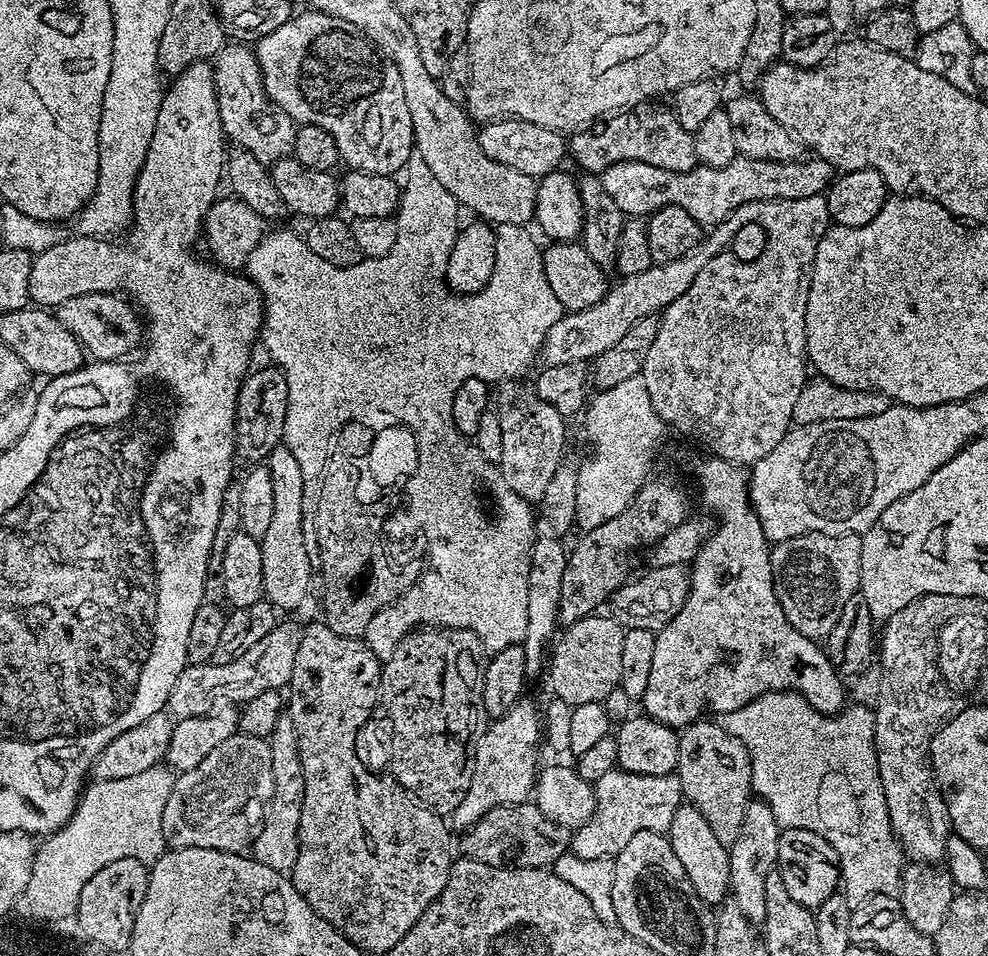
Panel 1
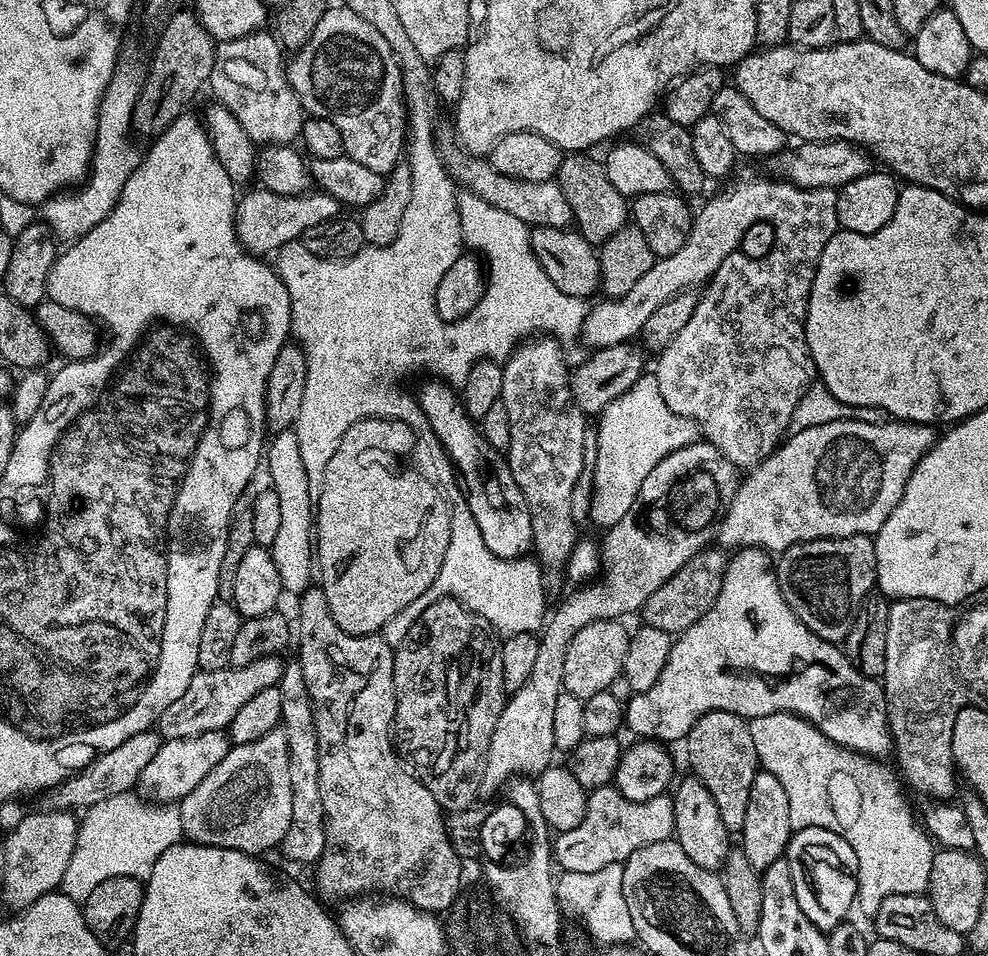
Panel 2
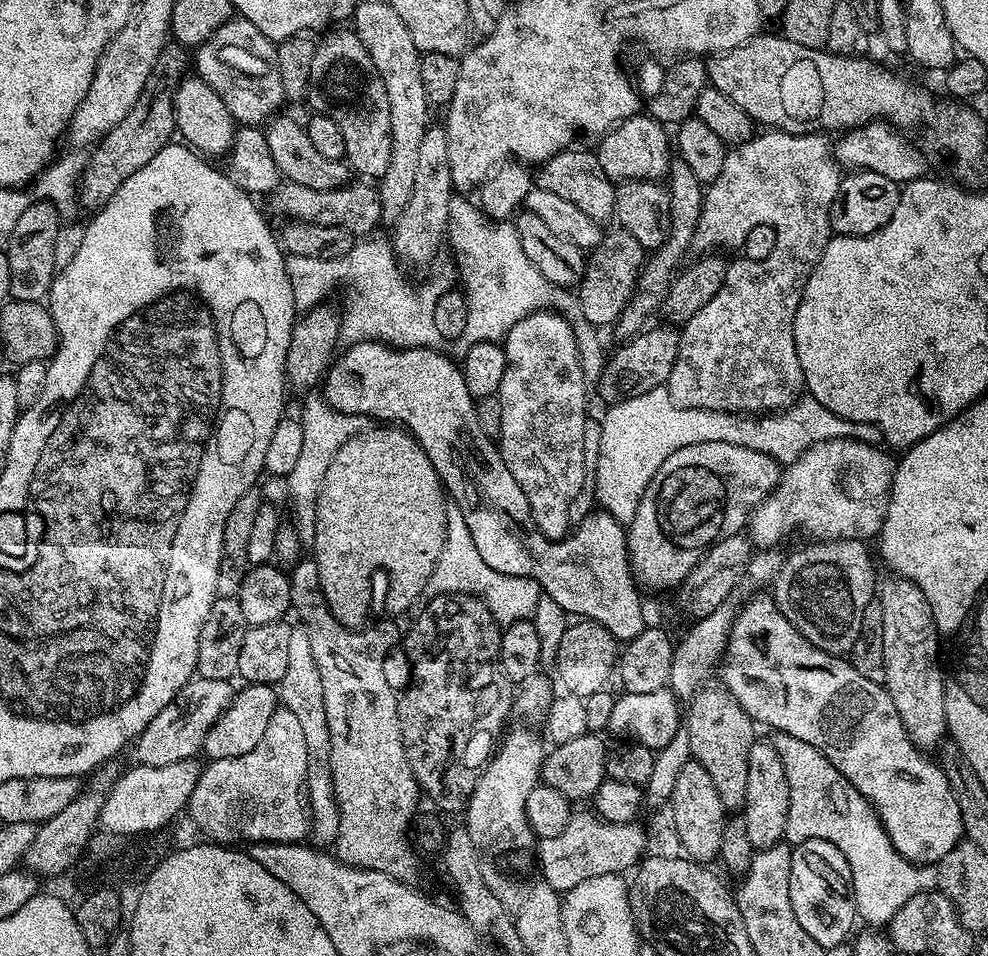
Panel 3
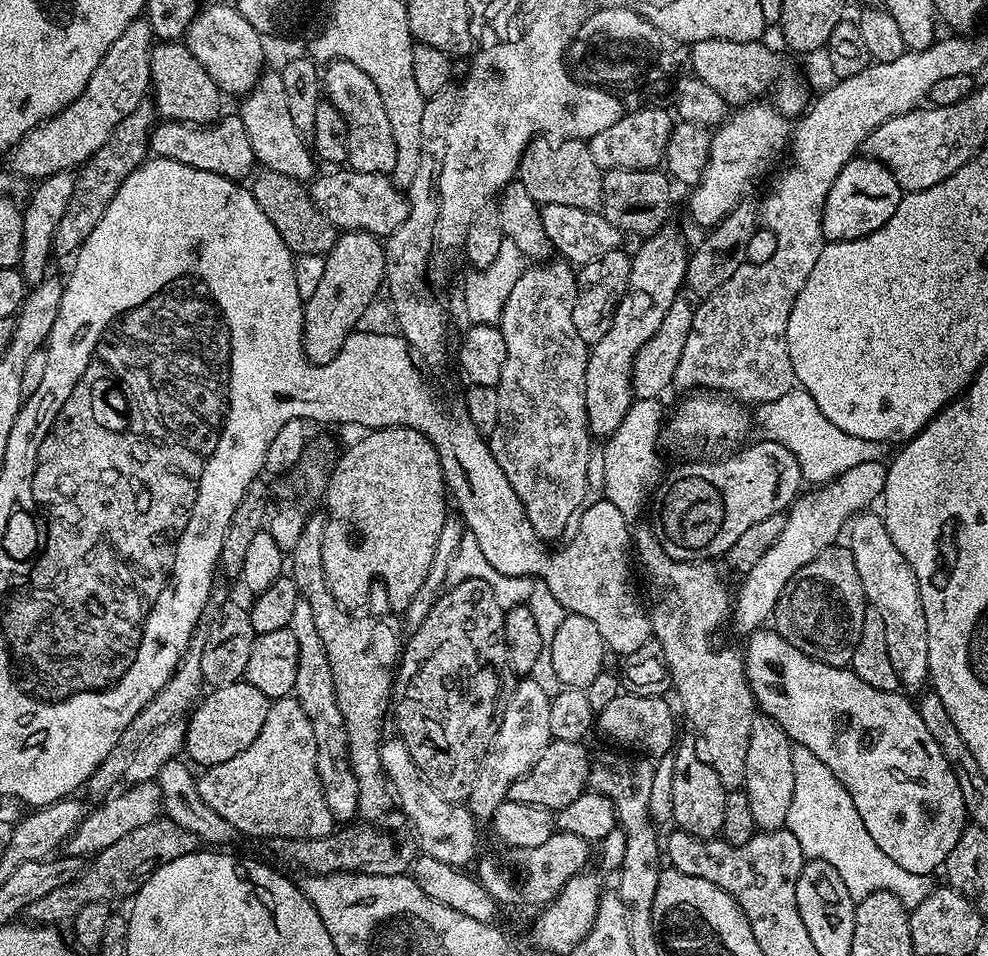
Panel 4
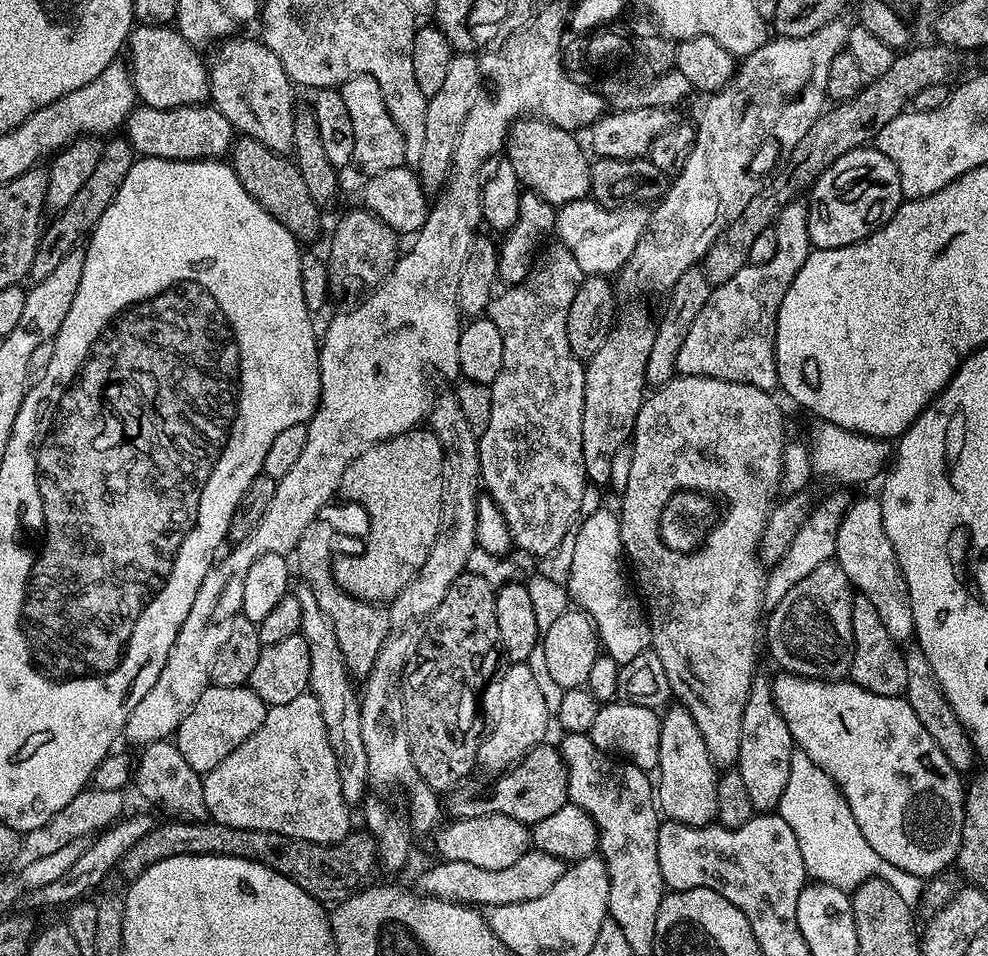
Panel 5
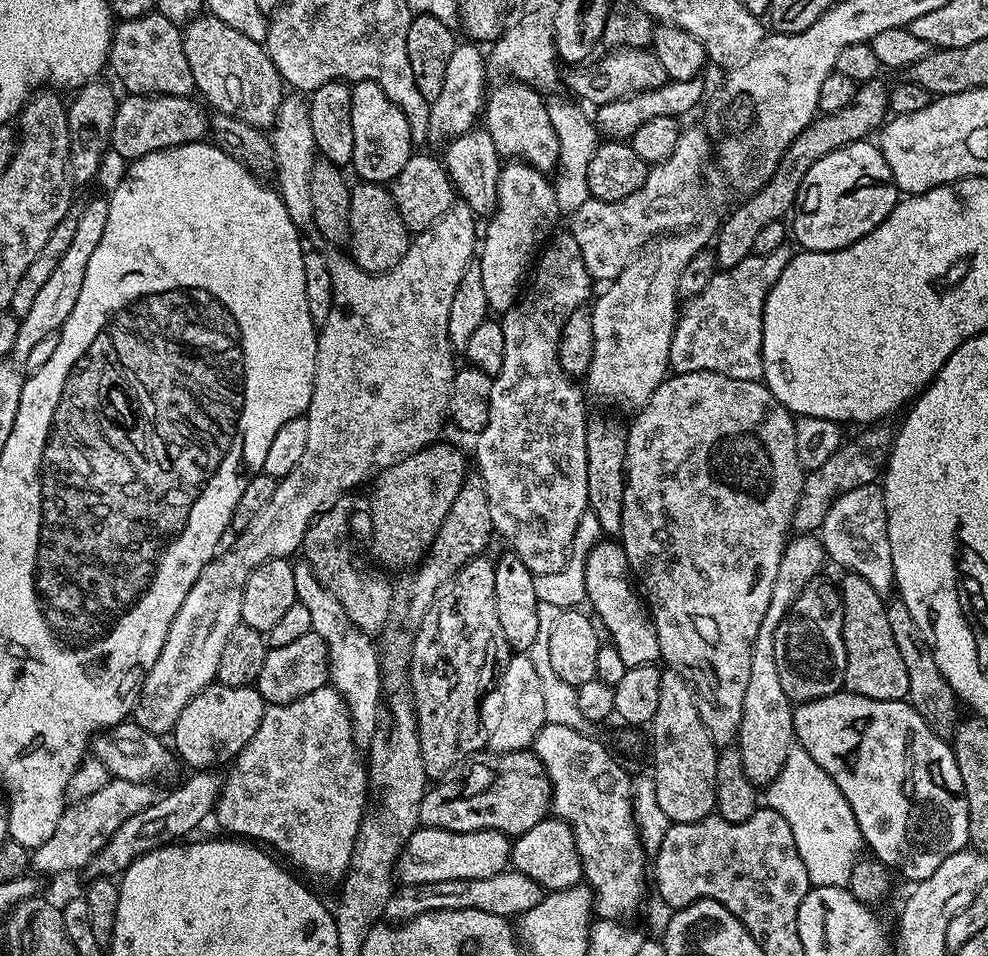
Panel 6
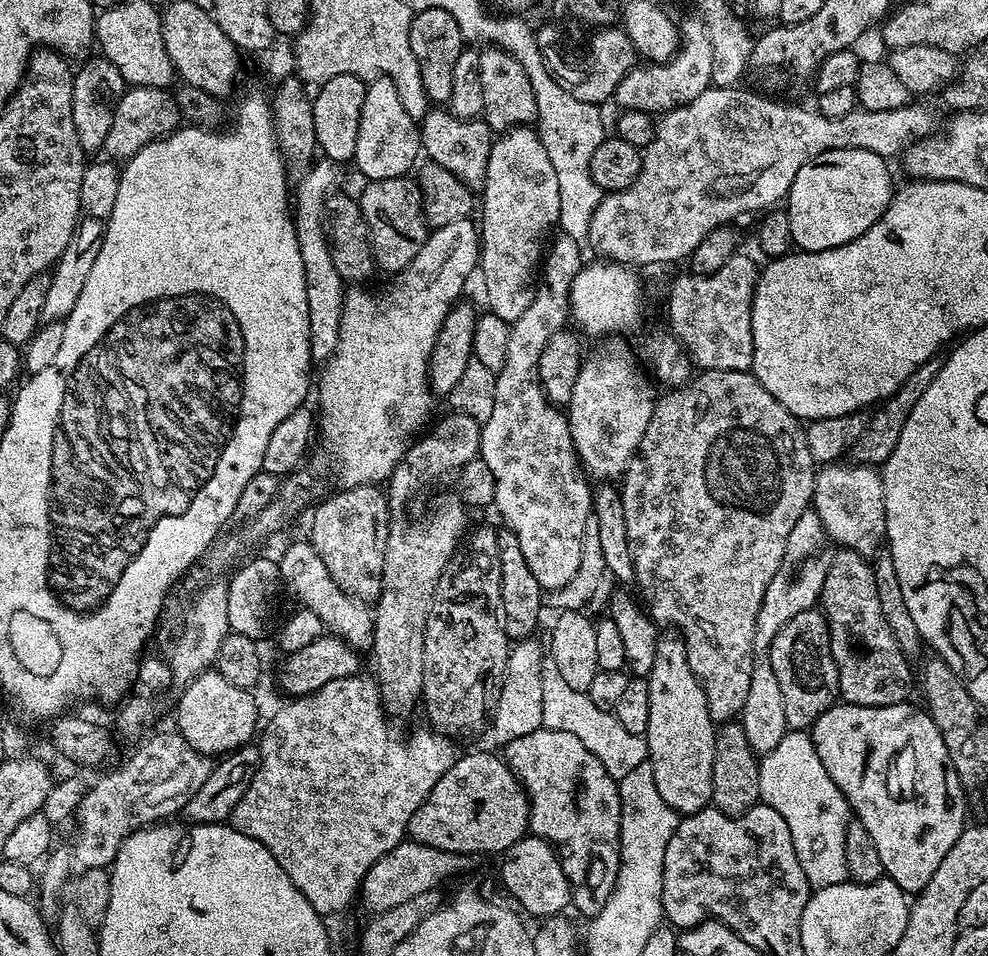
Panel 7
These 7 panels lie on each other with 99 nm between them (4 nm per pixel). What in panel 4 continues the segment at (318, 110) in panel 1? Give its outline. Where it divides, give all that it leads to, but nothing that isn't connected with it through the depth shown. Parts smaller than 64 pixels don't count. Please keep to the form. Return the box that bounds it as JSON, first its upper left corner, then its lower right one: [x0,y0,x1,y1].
[322,60,396,174]

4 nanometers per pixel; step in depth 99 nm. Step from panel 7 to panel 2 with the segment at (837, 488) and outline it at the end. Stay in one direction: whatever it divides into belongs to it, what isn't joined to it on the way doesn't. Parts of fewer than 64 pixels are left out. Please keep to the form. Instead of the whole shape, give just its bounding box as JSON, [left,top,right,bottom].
[882,594,961,802]

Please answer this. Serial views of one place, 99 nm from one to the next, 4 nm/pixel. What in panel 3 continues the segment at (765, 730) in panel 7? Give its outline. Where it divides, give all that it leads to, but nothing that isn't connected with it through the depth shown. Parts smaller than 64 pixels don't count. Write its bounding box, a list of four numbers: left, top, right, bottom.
[742,738,790,849]

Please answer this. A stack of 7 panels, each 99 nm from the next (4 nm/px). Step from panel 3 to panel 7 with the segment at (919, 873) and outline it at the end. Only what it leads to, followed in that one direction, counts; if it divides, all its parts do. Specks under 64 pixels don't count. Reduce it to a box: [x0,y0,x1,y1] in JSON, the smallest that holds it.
[758,730,850,889]

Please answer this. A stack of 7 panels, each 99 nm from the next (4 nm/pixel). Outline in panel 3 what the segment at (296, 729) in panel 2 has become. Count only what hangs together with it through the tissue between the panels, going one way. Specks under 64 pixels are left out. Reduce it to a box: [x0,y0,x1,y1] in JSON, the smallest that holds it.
[278,626,340,846]

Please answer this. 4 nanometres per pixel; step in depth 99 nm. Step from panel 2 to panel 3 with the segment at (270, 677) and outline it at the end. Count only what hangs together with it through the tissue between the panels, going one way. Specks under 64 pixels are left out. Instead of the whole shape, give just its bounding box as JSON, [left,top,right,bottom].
[134,678,237,767]

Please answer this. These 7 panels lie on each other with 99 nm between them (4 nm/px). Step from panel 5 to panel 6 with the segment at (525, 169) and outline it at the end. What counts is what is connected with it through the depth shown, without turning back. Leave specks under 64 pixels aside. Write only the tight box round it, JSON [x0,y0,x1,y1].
[482,82,559,174]

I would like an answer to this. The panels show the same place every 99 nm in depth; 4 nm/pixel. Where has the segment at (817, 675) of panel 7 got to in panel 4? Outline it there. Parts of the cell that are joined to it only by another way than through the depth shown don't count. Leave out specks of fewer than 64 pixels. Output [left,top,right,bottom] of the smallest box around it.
[771,546,865,668]

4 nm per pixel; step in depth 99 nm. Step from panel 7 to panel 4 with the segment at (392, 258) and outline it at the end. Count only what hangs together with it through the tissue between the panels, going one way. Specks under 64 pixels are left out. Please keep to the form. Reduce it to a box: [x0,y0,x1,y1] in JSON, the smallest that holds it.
[302,232,384,366]

